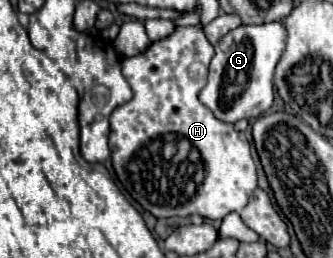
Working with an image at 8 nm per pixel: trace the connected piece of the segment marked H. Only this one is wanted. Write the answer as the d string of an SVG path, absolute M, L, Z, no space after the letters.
M204 21L196 27L178 27L170 37L162 39L162 41L156 41L152 43L144 53L136 55L136 57L128 57L128 59L122 59L122 73L126 77L126 81L130 83L132 91L134 91L134 97L116 107L110 115L110 153L112 153L112 165L114 165L114 171L118 175L118 179L122 181L122 185L126 187L126 191L146 209L150 211L154 217L186 217L186 215L192 215L192 213L198 213L202 215L204 219L222 219L226 217L228 213L232 211L240 211L242 207L248 205L250 201L250 193L254 193L256 189L256 167L254 167L254 161L250 157L250 143L246 141L246 135L242 131L236 131L234 125L230 123L224 123L224 121L218 121L210 109L206 109L200 101L198 101L198 93L200 89L204 87L206 83L206 77L208 77L208 65L210 65L210 59L214 57L214 47L208 43L208 39L204 37Z

